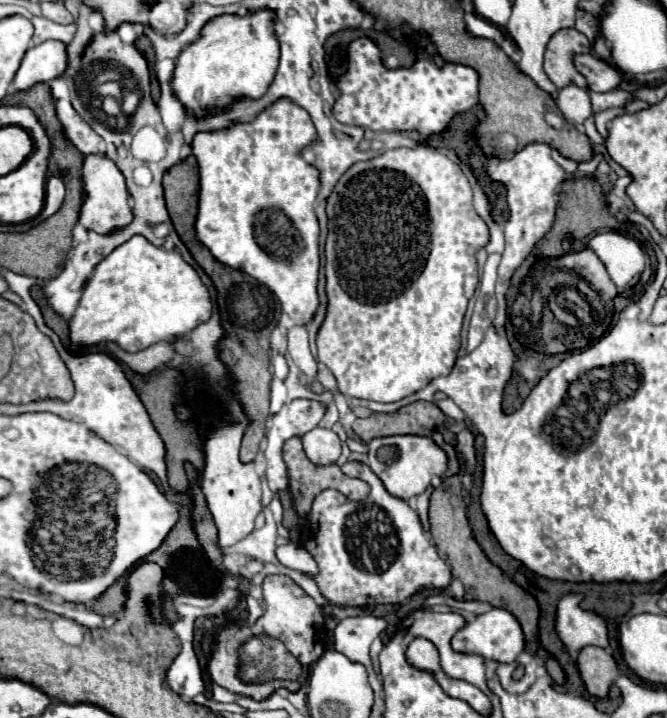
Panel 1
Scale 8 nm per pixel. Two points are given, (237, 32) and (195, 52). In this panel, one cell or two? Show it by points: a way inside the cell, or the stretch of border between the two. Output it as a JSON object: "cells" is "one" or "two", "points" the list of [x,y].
{"cells":"one","points":[[208,50]]}

